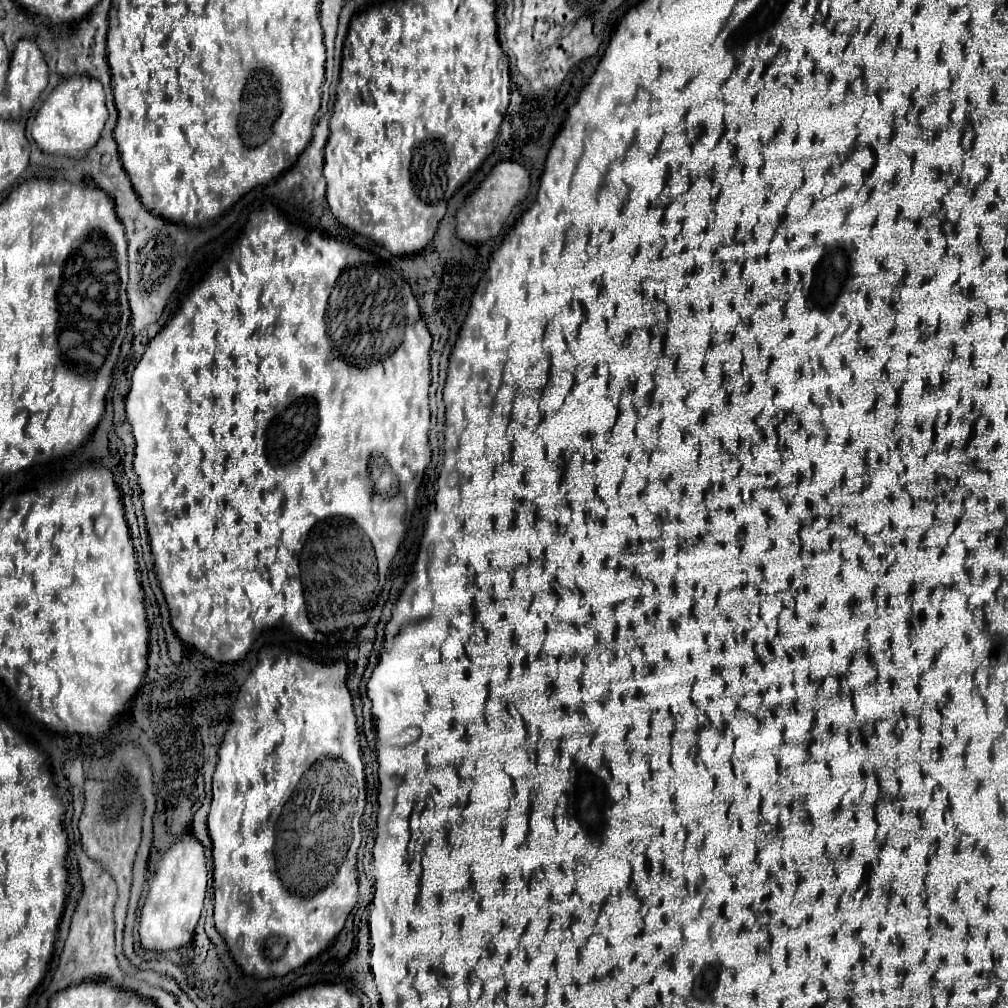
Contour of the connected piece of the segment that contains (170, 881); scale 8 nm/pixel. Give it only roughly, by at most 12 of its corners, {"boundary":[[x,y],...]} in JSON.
{"boundary":[[204,844],[160,858],[140,914],[146,950],[190,942],[206,896]]}

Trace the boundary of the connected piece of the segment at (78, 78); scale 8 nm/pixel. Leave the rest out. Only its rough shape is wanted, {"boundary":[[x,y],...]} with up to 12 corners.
{"boundary":[[92,76],[60,80],[36,112],[42,152],[80,158],[108,110]]}

